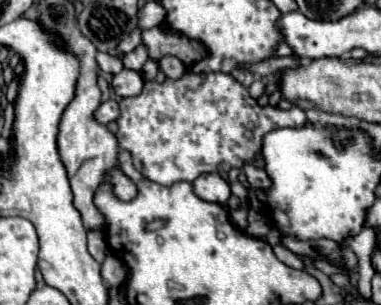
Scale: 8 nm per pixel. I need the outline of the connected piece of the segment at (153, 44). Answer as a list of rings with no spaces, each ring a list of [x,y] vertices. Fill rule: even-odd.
[[[144,29],[142,31],[142,43],[148,45],[150,59],[162,59],[164,55],[174,55],[182,63],[192,65],[208,55],[206,47],[200,41],[192,41],[180,33],[174,33],[170,29]]]

